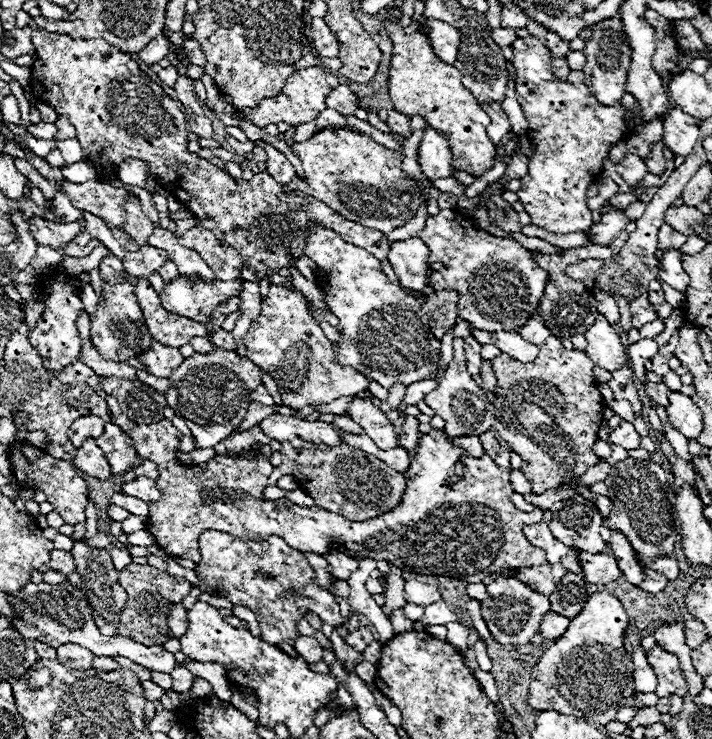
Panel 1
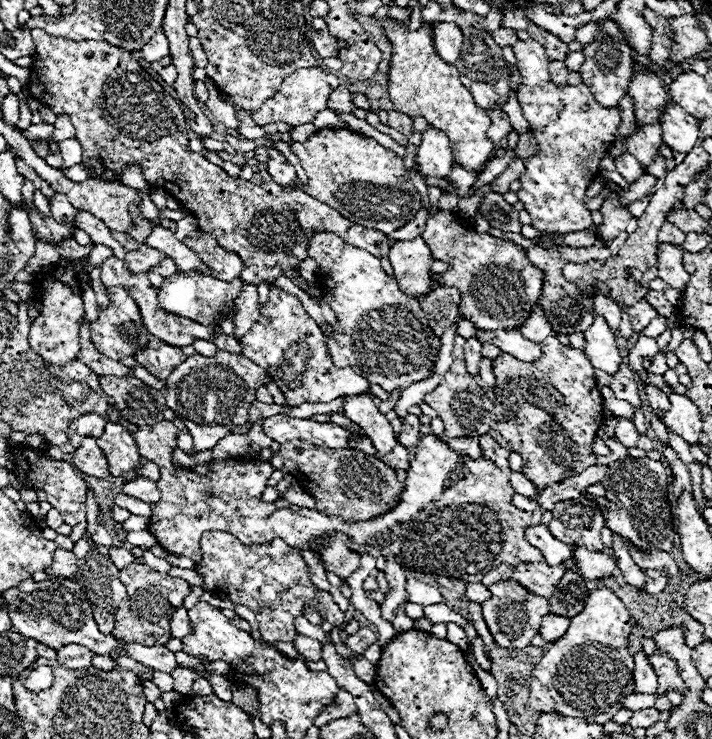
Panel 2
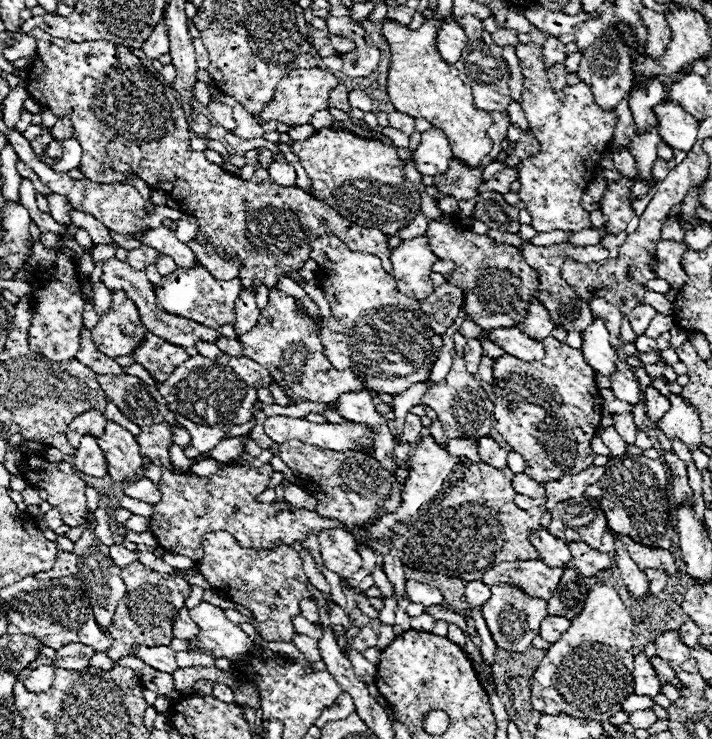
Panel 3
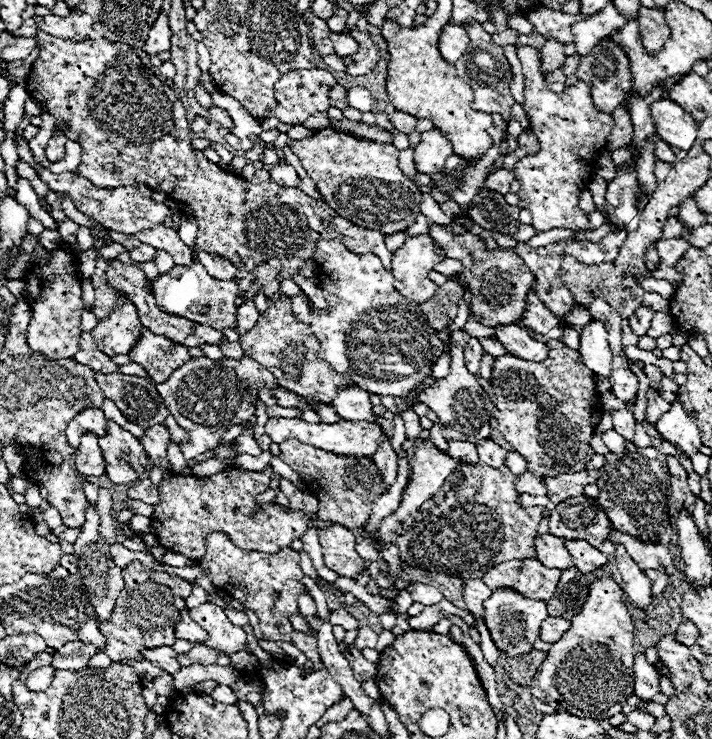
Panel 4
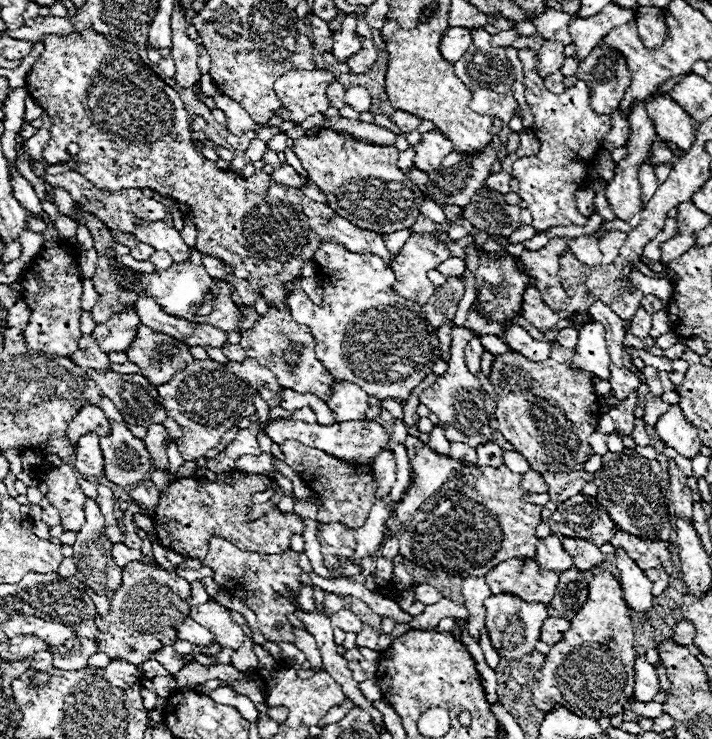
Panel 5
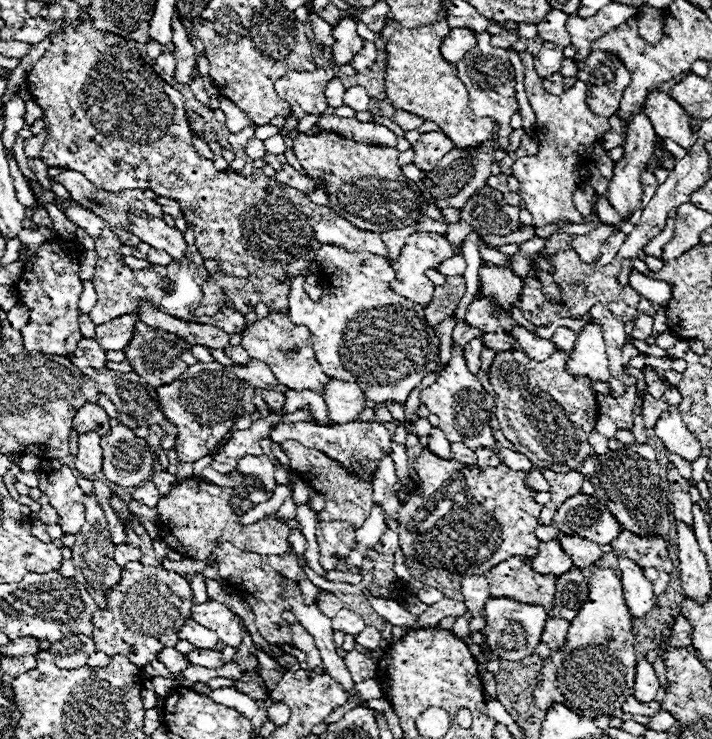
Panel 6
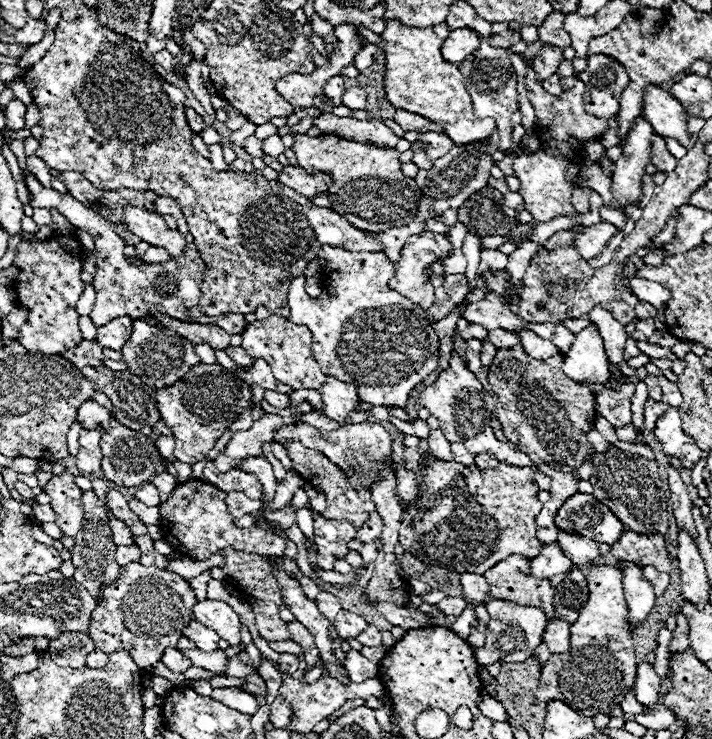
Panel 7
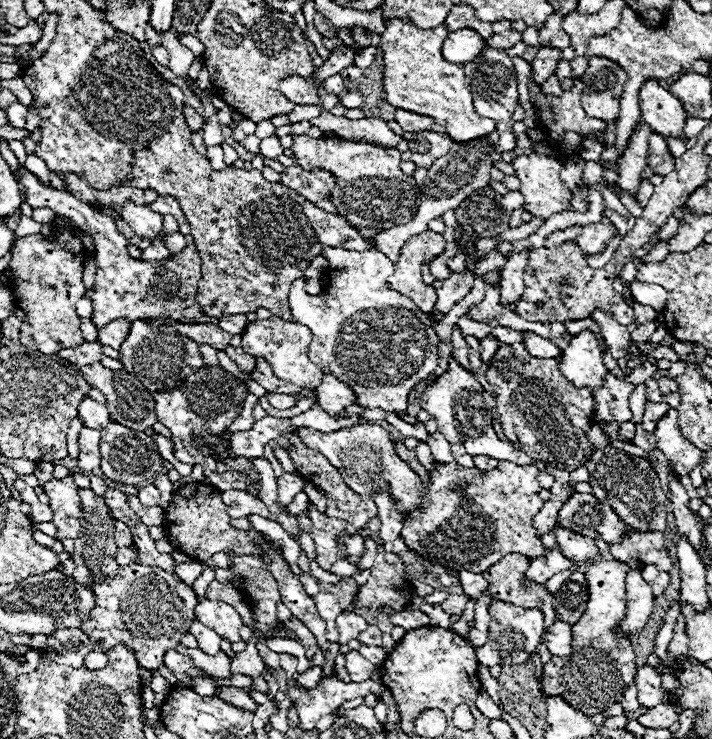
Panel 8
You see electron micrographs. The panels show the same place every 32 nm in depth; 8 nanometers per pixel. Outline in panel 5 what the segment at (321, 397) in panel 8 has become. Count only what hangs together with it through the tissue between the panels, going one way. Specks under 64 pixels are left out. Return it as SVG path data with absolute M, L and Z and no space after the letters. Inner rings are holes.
M338 382L332 388L330 400L326 400L330 410L334 412L336 422L360 420L362 414L368 410L368 394L360 390L360 386L352 382Z

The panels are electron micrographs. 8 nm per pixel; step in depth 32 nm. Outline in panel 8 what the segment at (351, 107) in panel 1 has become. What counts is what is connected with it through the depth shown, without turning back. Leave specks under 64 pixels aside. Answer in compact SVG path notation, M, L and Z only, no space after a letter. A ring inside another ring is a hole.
M334 74L334 76L326 78L326 80L324 80L324 86L326 86L328 92L334 92L334 94L344 92L344 80L342 80L340 74Z

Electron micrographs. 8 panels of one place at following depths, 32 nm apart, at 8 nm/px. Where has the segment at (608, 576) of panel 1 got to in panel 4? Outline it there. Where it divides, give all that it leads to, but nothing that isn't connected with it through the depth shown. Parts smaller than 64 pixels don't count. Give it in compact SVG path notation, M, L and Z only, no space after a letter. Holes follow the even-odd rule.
M564 540L564 544L566 550L574 556L574 566L584 574L594 572L608 562L608 556L602 554L598 548L586 544L586 540Z

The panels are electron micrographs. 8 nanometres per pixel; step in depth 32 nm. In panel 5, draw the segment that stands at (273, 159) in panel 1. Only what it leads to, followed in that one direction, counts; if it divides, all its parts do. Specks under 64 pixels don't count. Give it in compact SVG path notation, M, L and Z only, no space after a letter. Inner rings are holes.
M282 164L282 168L274 170L274 180L278 180L278 184L290 184L290 188L302 188L306 184L306 178L300 176L290 164Z

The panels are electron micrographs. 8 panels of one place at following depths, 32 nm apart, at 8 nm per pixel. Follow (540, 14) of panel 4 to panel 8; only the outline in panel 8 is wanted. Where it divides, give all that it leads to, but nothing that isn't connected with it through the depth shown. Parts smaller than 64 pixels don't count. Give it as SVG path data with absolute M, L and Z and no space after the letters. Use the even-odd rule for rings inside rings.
M552 14L548 16L544 28L540 30L540 44L542 46L552 46L552 48L568 48L570 46L570 38L568 34L562 30L562 16Z

